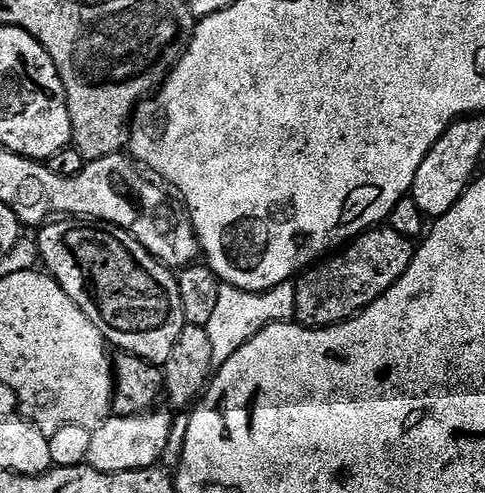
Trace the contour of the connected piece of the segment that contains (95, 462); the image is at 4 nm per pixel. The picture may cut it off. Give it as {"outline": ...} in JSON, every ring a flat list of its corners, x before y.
{"outline":[[162,409,146,411,143,415,118,415,92,428,91,449,87,449,88,466,100,471,134,471,162,462,161,454,169,447,173,435,173,419]]}

